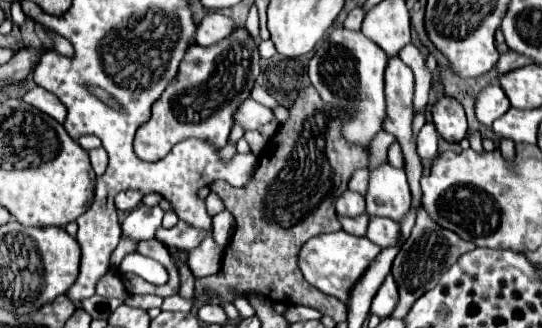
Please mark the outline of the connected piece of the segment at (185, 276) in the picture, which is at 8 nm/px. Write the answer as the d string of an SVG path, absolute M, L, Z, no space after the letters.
M175 260L175 264L177 264L179 274L181 274L181 292L179 294L183 298L191 298L193 296L193 288L195 288L195 278L193 278L193 274L191 274L191 270L187 266L179 264L177 260Z

